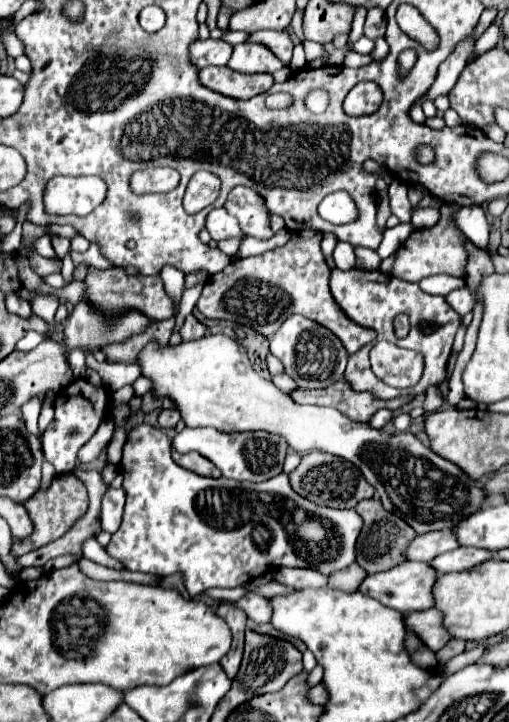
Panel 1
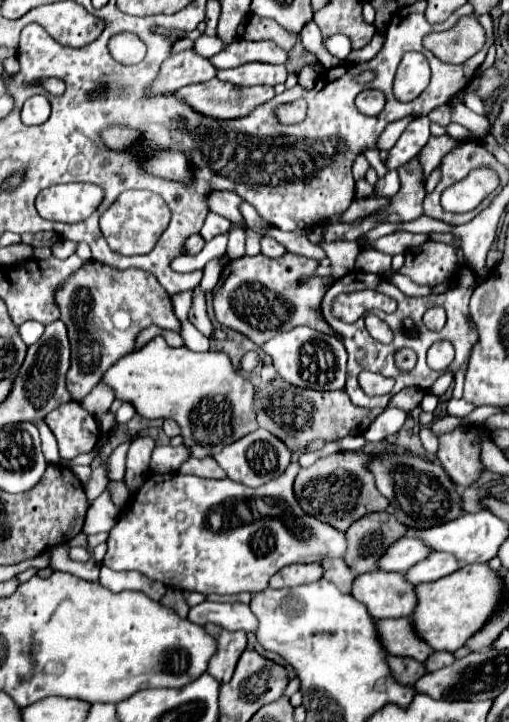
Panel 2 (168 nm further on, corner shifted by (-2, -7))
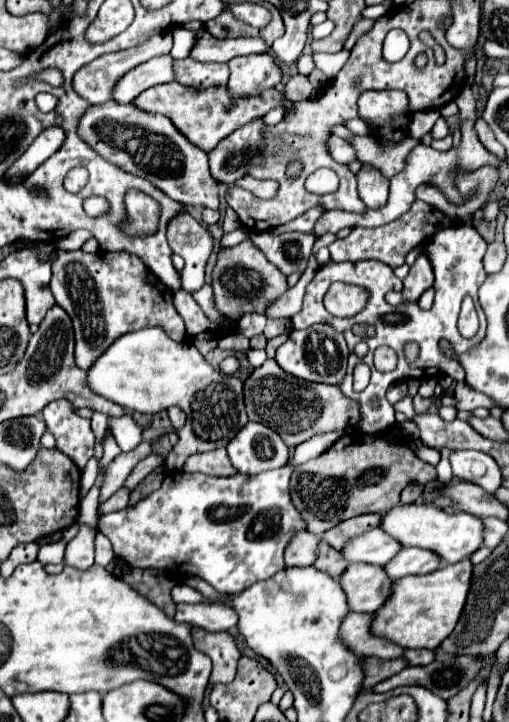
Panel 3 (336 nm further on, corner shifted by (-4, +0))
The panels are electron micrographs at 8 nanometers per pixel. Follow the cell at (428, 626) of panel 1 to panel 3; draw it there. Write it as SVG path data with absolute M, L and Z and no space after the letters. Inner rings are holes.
M349 612L341 624L341 638L345 644L359 656L401 658L405 648L373 634L373 618L375 614Z

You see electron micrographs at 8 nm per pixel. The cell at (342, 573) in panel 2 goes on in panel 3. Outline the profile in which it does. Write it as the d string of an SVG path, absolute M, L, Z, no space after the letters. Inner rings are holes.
M321 542L319 544L319 558L315 562L315 568L321 572L327 572L333 578L339 578L341 572L345 572L345 566L349 566L349 562L345 560L345 556L341 556L339 550L331 548L329 544Z

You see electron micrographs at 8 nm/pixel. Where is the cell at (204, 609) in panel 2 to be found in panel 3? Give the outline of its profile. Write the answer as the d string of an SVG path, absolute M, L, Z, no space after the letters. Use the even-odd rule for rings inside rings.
M217 602L177 604L175 620L205 628L209 632L219 632L219 630L231 630L237 626L237 612L233 614L233 608L229 604L217 604Z

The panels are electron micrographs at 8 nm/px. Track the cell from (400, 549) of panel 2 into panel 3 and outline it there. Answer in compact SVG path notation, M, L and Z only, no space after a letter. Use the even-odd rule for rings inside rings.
M375 528L349 540L345 546L345 558L349 562L367 562L385 566L389 564L389 560L393 560L393 554L397 554L399 550L401 544L397 544L393 536L381 532L381 528Z

